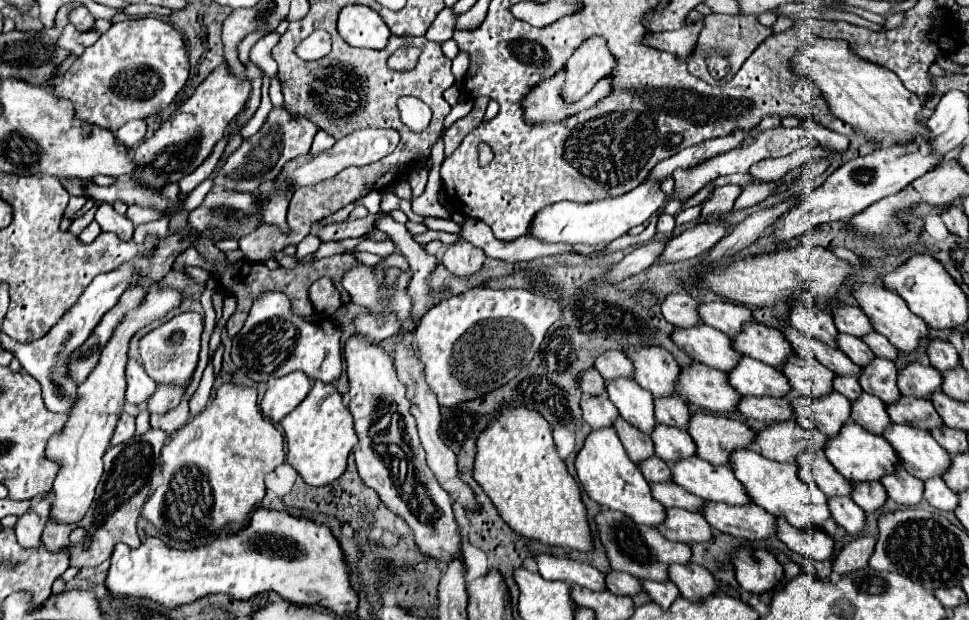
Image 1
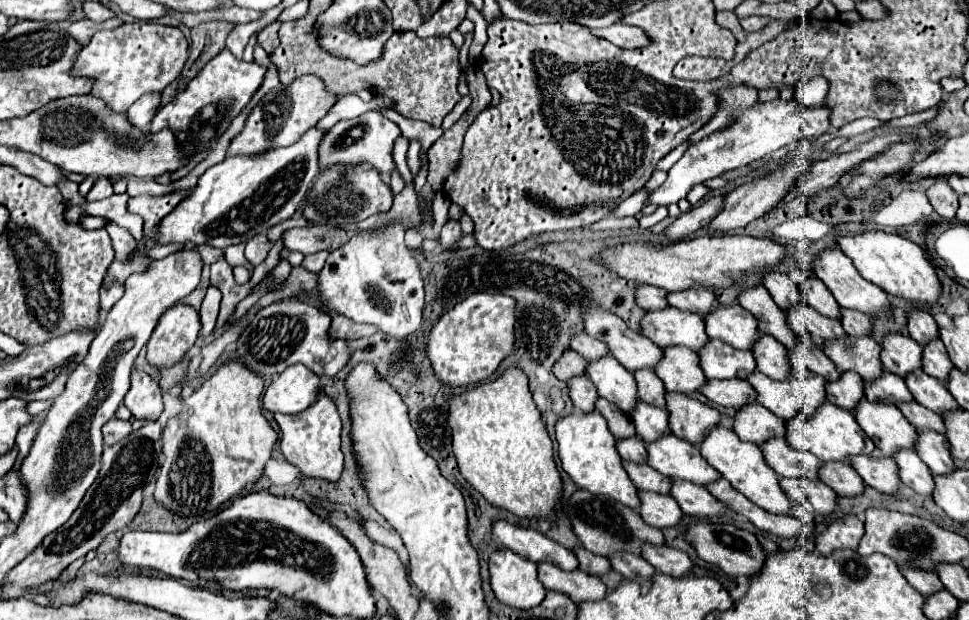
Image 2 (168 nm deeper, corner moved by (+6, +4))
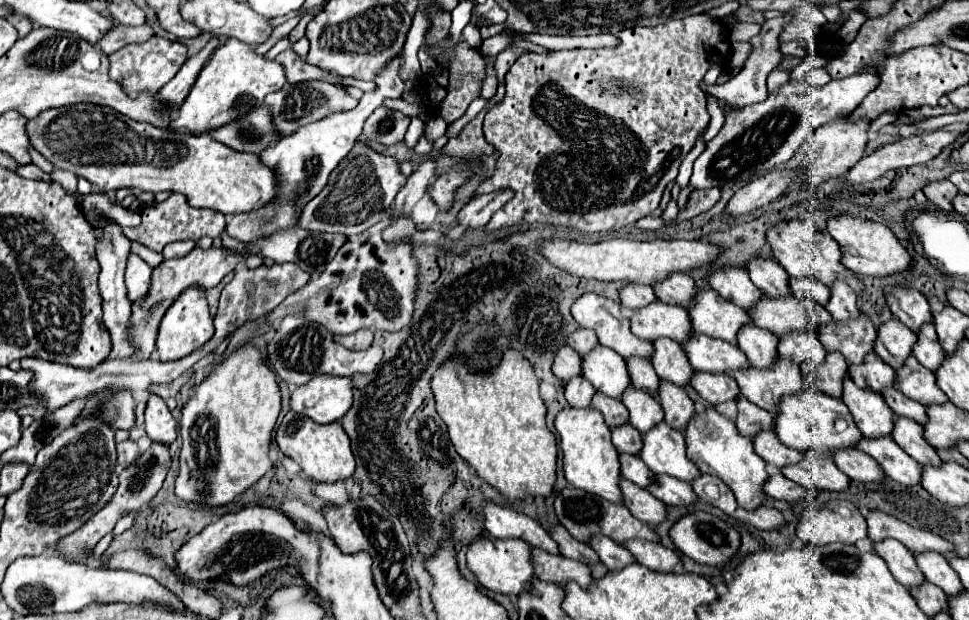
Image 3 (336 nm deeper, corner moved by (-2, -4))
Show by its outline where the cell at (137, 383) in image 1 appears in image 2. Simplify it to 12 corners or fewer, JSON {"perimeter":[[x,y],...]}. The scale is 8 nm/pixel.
{"perimeter":[[132,371],[124,405],[136,419],[156,421],[164,409],[158,383]]}

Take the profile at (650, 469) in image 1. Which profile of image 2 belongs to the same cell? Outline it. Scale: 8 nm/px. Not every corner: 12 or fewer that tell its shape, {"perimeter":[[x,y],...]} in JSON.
{"perimeter":[[638,435],[618,439],[624,461],[646,463],[646,447]]}

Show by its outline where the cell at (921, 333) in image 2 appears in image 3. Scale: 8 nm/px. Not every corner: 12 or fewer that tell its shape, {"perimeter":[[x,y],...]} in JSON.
{"perimeter":[[906,287],[886,289],[892,313],[910,331],[932,323],[924,295]]}

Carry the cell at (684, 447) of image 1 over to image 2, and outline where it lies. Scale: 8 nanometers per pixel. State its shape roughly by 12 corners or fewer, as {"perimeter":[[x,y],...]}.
{"perimeter":[[638,399],[630,415],[646,443],[668,435],[666,409]]}

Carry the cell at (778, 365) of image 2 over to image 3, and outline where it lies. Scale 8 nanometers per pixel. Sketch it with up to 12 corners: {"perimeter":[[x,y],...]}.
{"perimeter":[[756,325],[740,329],[738,347],[756,369],[774,367],[778,337]]}

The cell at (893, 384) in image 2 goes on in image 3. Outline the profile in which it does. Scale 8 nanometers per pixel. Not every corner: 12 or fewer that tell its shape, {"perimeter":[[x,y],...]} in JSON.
{"perimeter":[[872,353],[850,367],[862,389],[882,393],[896,385],[896,371]]}

